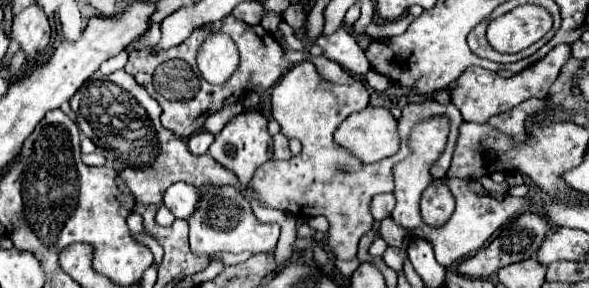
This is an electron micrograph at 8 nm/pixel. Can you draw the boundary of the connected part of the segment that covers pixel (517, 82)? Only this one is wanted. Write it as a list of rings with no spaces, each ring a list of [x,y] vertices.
[[[559,44],[555,46],[543,60],[539,60],[537,64],[529,66],[527,70],[511,76],[511,78],[503,78],[495,72],[471,66],[469,70],[465,70],[461,74],[461,78],[457,78],[457,88],[451,90],[451,98],[453,104],[459,108],[459,112],[463,114],[463,118],[467,122],[477,122],[477,124],[485,124],[489,118],[507,112],[515,106],[519,106],[521,102],[525,102],[527,98],[547,98],[551,84],[557,80],[561,66],[569,60],[569,44]]]

